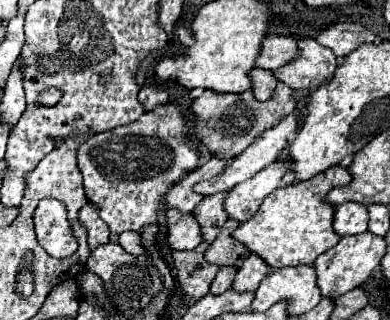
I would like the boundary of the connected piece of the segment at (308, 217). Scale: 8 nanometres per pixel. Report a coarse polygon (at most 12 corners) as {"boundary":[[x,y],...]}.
{"boundary":[[331,166],[271,192],[233,238],[271,268],[313,264],[341,236]]}

